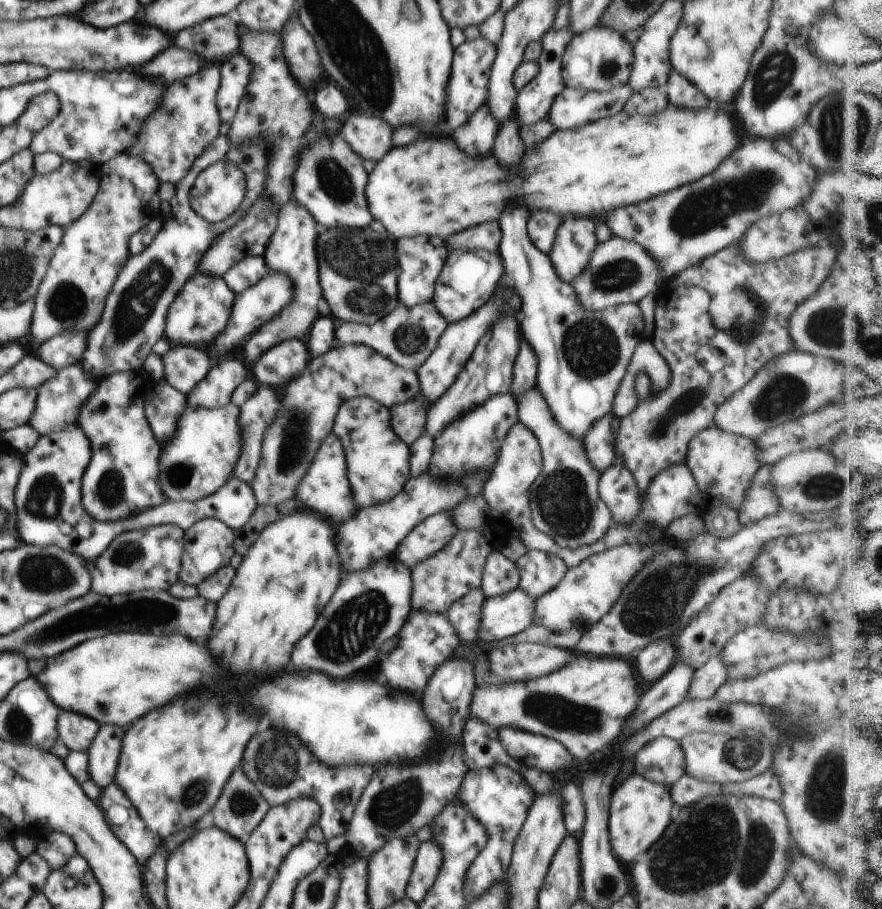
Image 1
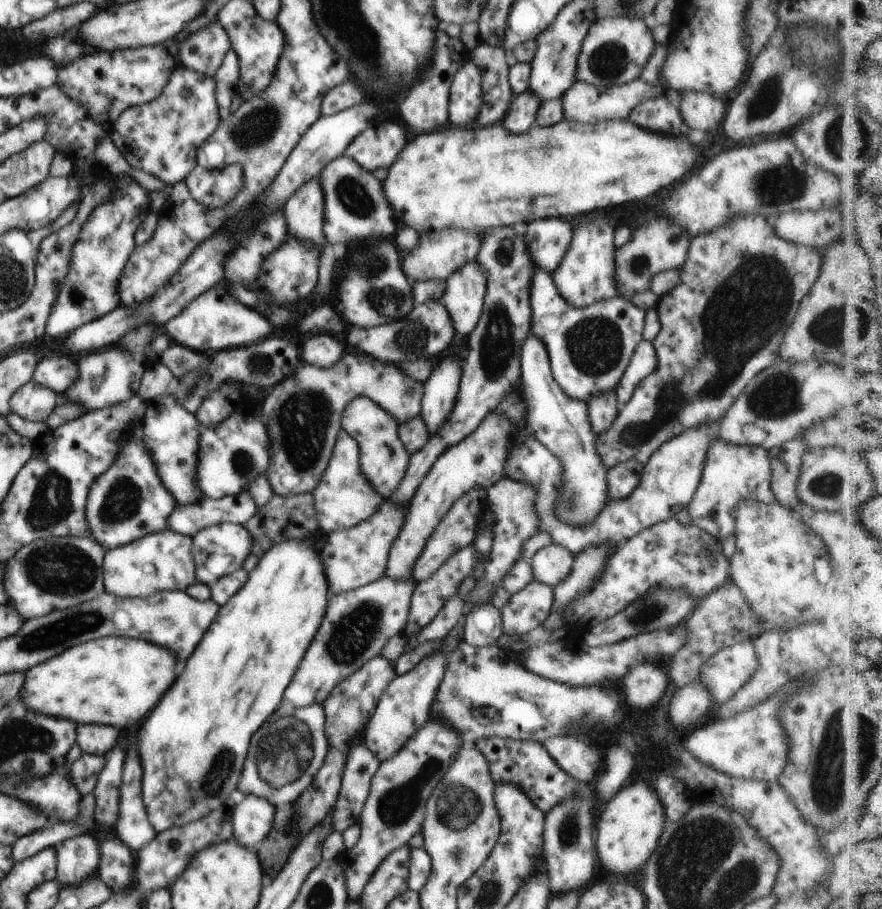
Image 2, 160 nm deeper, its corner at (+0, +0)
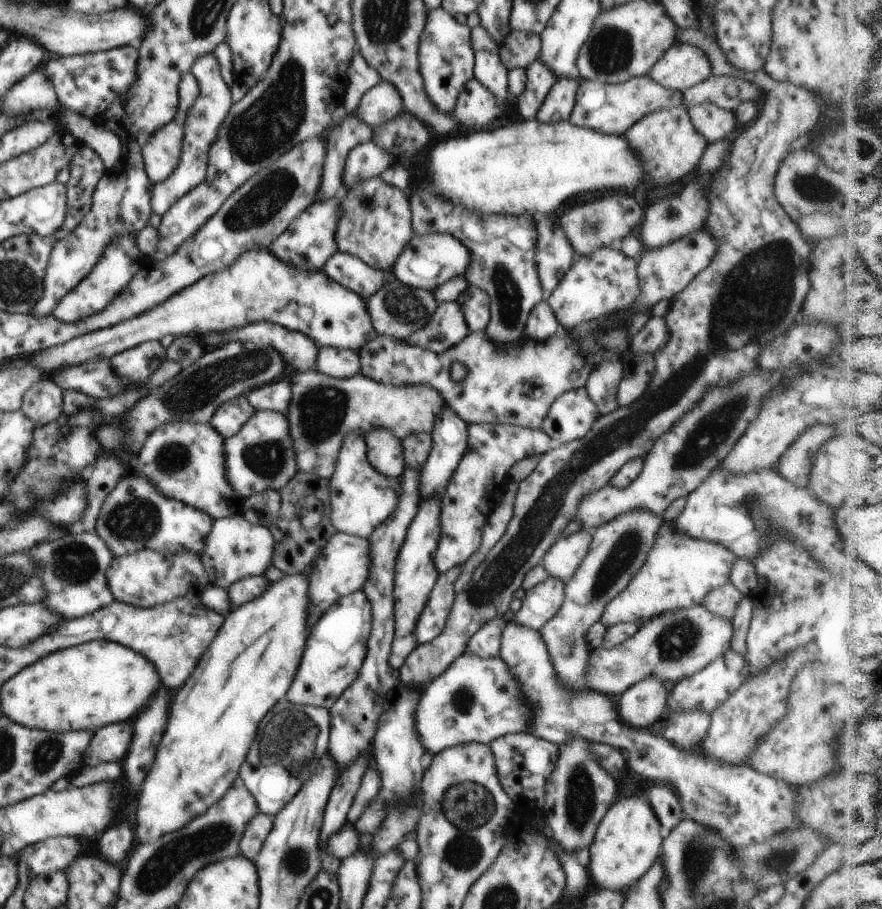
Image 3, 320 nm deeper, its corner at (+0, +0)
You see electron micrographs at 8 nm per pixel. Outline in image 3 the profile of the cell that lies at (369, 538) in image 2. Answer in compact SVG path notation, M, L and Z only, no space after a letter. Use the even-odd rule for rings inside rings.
M338 532L330 538L308 571L308 628L312 628L316 618L320 618L339 598L362 590L368 578L368 566L368 542L364 538Z

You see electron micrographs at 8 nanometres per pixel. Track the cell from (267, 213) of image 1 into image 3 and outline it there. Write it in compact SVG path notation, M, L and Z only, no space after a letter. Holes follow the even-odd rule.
M382 80L362 98L354 113L367 122L373 130L384 121L394 118L400 110L402 110L402 100L398 90L394 88L394 84L390 86L386 80Z

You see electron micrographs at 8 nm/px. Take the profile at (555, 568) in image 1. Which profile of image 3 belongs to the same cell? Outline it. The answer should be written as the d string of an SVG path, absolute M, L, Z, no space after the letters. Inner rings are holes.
M582 527L570 536L558 539L543 556L541 564L551 577L567 581L588 554L593 534Z

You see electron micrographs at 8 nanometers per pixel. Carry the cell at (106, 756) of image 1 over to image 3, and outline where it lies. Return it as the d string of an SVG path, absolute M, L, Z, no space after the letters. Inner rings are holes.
M124 822L124 824L116 824L116 826L110 826L100 842L98 842L98 848L100 848L100 854L112 862L112 864L118 864L126 858L128 850L132 848L132 842L134 842L134 832L130 828L130 824Z

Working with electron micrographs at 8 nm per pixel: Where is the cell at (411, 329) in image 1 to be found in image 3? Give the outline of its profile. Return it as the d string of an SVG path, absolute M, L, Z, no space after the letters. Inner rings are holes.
M454 301L439 304L437 311L433 313L433 320L424 329L404 340L422 348L432 349L432 352L441 353L464 340L468 333L469 328L461 306Z

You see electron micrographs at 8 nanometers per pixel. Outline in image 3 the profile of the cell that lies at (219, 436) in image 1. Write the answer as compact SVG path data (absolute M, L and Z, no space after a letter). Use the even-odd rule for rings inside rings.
M258 411L244 423L236 435L225 439L227 477L235 493L241 498L281 488L298 474L297 454L286 414L272 411Z

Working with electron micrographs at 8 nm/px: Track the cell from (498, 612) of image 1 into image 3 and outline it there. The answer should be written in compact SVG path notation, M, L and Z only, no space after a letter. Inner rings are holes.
M550 577L548 580L533 586L531 589L521 592L518 604L515 607L514 620L512 621L516 621L528 628L539 631L546 622L556 616L556 613L562 606L565 599L565 584L566 581Z

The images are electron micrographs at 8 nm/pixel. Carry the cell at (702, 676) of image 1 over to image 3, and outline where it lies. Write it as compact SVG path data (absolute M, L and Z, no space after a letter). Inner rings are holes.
M698 710L676 712L668 718L668 724L662 734L670 744L682 750L690 750L702 742L702 738L708 734L710 724L711 716L705 712Z

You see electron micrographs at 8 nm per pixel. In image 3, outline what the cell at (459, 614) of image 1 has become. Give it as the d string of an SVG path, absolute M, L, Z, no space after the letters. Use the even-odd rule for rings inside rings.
M496 617L472 635L467 646L472 655L483 659L498 657L501 651L502 629L505 624L503 617Z

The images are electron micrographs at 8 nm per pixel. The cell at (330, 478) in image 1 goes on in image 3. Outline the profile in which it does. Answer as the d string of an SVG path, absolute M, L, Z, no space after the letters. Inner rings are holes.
M350 435L343 440L334 474L330 478L331 521L338 533L368 538L394 510L403 491L400 477L381 475L366 457L364 438Z

